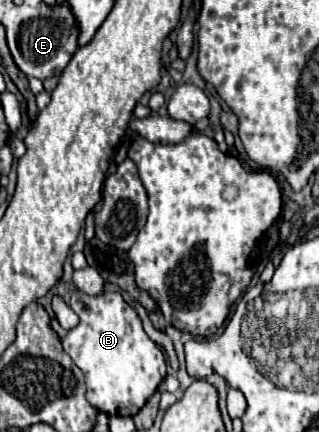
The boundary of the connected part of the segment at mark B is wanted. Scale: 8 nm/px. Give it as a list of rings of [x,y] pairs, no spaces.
[[[80,290],[72,292],[70,308],[80,316],[80,324],[62,338],[62,346],[86,376],[86,390],[90,404],[108,416],[138,414],[138,410],[146,404],[146,400],[156,392],[156,388],[164,380],[166,360],[160,348],[144,332],[136,310],[130,304],[126,304],[126,300],[118,292],[102,292],[100,296],[88,296]]]

